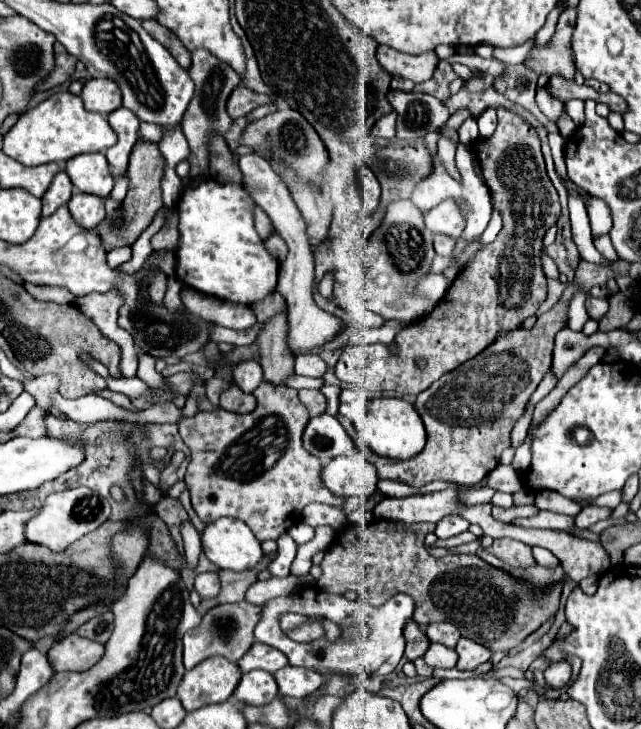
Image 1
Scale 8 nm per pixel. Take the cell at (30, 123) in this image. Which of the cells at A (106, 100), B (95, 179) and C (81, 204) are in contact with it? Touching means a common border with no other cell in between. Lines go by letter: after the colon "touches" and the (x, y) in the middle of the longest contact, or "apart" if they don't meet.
A: touches (89, 110)
B: touches (84, 153)
C: apart

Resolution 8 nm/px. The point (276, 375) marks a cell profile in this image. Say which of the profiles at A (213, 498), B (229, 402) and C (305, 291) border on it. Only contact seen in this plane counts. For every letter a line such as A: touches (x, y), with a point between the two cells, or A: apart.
A: touches (274, 383)
B: apart
C: touches (286, 334)

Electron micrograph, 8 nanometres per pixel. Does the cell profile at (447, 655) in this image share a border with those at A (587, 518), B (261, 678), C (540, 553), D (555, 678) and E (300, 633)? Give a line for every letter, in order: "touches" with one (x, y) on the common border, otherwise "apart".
A: apart
B: apart
C: apart
D: apart
E: apart

